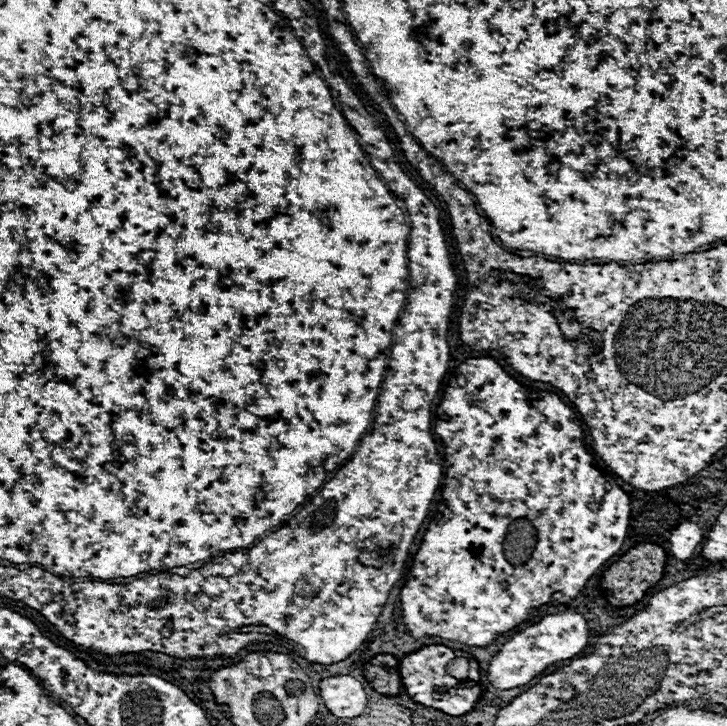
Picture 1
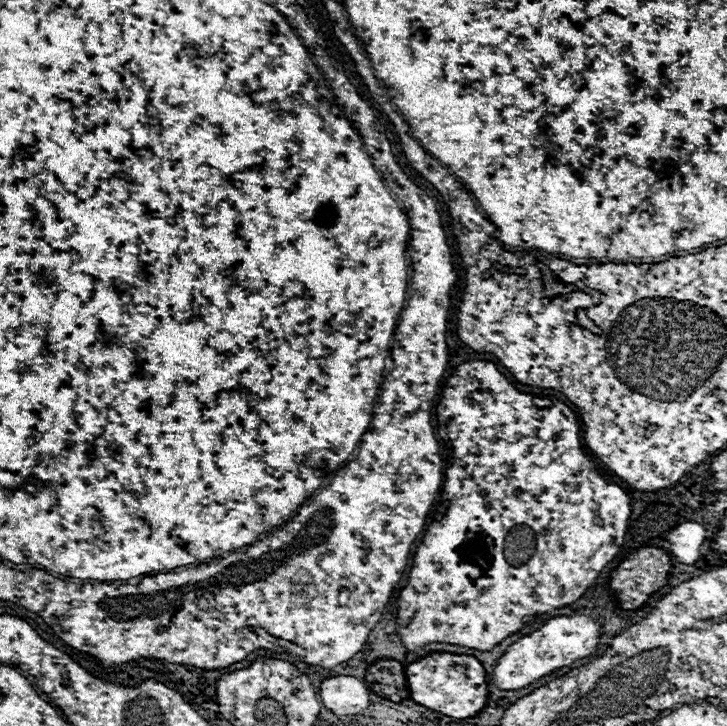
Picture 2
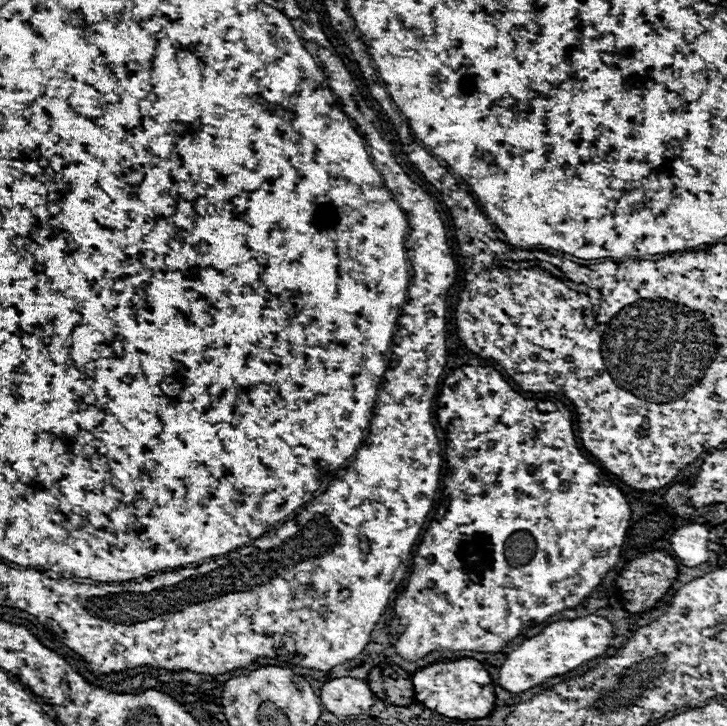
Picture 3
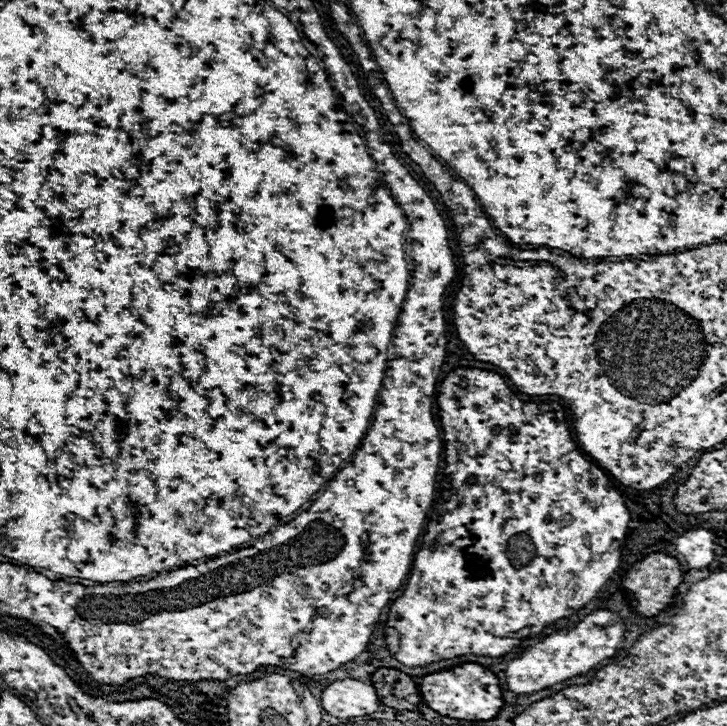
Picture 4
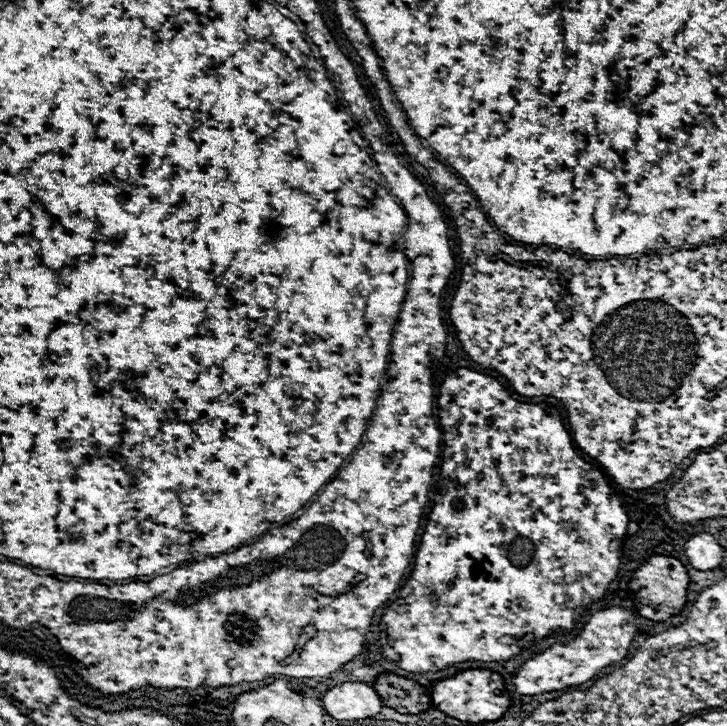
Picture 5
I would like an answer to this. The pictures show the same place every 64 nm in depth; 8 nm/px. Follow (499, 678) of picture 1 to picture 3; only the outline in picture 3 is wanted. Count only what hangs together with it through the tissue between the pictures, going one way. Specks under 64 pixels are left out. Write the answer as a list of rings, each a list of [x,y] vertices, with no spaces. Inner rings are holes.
[[[584,616],[584,618],[576,618],[576,620],[558,620],[558,622],[552,622],[548,624],[538,636],[532,636],[528,640],[524,640],[520,646],[516,646],[504,660],[500,672],[498,672],[498,684],[508,690],[508,692],[524,692],[532,686],[538,686],[542,684],[544,680],[548,678],[554,678],[554,676],[560,676],[560,674],[566,674],[578,666],[582,666],[584,662],[588,660],[594,660],[598,656],[602,656],[612,644],[610,640],[614,638],[614,628],[612,628],[612,622],[602,618],[602,616]]]

